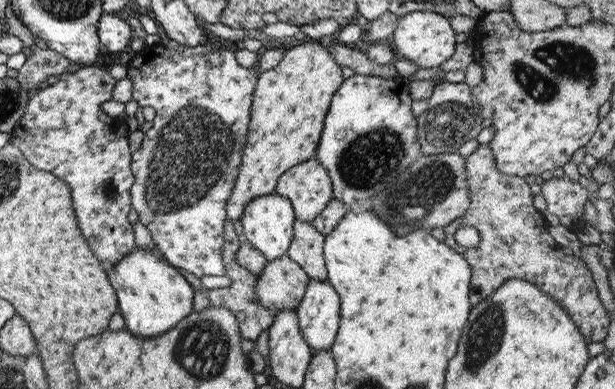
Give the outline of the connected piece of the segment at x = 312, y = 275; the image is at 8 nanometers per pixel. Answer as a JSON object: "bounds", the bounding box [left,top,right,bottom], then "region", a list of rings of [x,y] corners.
{"bounds":[285,219,326,280],"region":[[[294,219],[292,239],[285,251],[295,264],[301,266],[310,280],[326,280],[325,260],[323,258],[324,236],[319,234],[311,222]]]}

